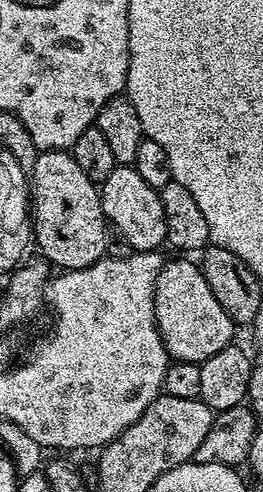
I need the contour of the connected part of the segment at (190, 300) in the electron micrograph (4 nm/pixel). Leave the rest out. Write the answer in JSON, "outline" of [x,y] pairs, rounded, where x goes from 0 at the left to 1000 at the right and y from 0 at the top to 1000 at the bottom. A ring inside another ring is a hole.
{"outline":[[[658,524],[646,533],[616,535],[612,555],[597,561],[589,573],[589,598],[582,600],[582,622],[589,626],[589,654],[597,669],[620,691],[620,703],[643,713],[658,732],[692,732],[696,736],[741,736],[764,740],[787,728],[802,728],[802,720],[833,720],[833,711],[848,711],[863,701],[890,697],[886,673],[894,661],[863,634],[848,630],[848,622],[833,618],[825,606],[802,593],[776,557],[764,555],[760,543],[745,535],[734,537],[719,524]]]}

